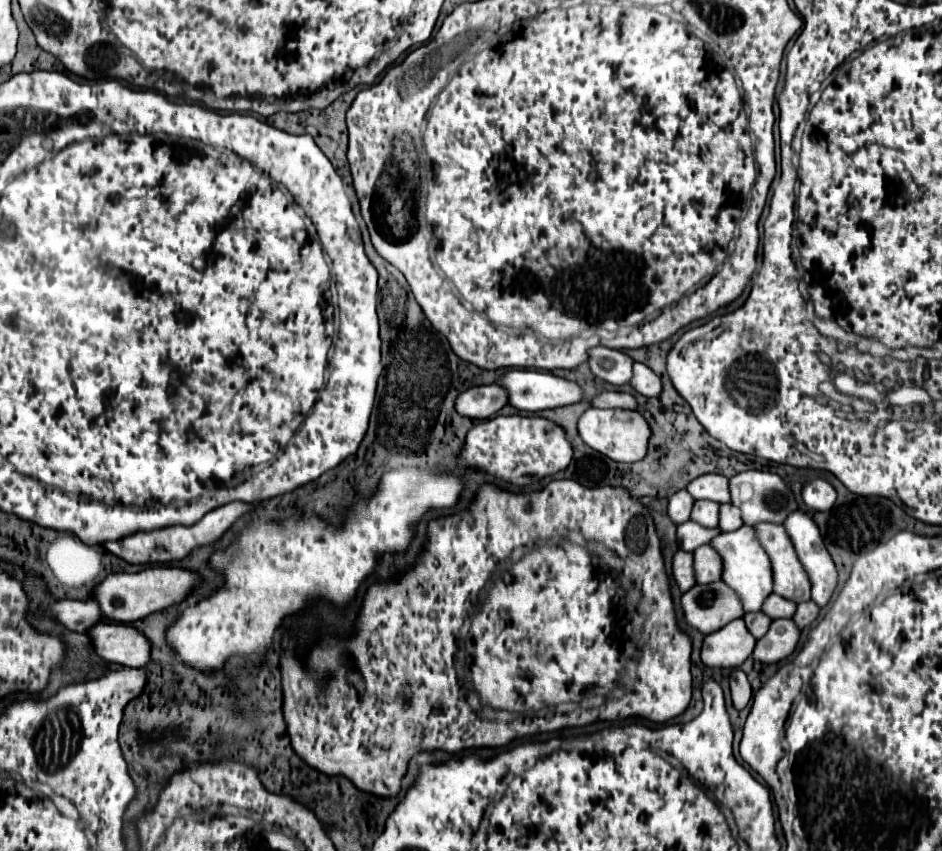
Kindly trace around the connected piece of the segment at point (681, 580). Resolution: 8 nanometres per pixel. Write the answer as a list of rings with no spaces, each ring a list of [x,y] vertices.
[[[678,550],[672,562],[672,574],[674,580],[678,582],[680,590],[686,592],[696,584],[696,576],[694,576],[694,554],[692,552],[684,552]]]

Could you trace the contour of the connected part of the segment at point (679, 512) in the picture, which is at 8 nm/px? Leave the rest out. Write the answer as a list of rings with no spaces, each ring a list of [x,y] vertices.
[[[680,490],[676,492],[670,502],[668,502],[668,514],[676,524],[682,524],[686,520],[690,520],[690,512],[694,506],[694,498],[688,494],[688,490]]]

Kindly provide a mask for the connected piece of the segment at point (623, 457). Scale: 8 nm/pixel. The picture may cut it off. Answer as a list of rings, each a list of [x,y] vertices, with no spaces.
[[[590,408],[582,414],[582,418],[578,422],[578,432],[580,432],[580,438],[590,448],[594,448],[596,452],[600,452],[600,454],[604,454],[616,462],[638,462],[638,460],[642,460],[648,454],[648,442],[652,436],[650,426],[640,412],[600,410],[600,408]]]

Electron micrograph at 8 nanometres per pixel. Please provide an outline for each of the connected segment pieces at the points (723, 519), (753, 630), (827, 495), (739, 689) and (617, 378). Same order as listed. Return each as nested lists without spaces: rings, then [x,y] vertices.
[[[722,504],[722,508],[720,508],[720,530],[730,532],[730,530],[738,530],[740,526],[744,526],[740,508],[736,510],[734,504]]]
[[[760,610],[760,612],[748,612],[748,614],[744,616],[744,622],[746,622],[746,626],[748,626],[748,630],[750,630],[750,634],[752,634],[754,638],[762,638],[762,636],[768,632],[768,628],[770,628],[772,618],[766,616],[766,614]]]
[[[814,480],[804,486],[802,490],[802,500],[810,510],[830,510],[836,502],[836,490],[827,480]]]
[[[740,668],[732,670],[732,674],[730,674],[730,690],[732,690],[734,708],[744,710],[746,704],[750,702],[750,698],[752,698],[752,688],[750,688],[746,674]]]
[[[596,346],[590,350],[588,364],[598,378],[602,378],[604,382],[610,382],[614,386],[622,386],[632,380],[634,360],[626,352],[612,350],[606,346]]]

